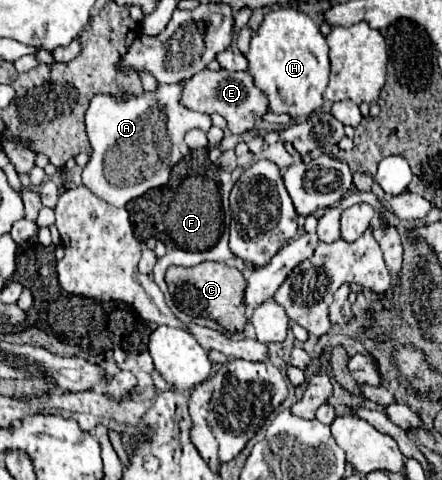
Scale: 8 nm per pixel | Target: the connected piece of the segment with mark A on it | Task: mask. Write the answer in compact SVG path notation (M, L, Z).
M182 82L158 84L154 92L142 92L140 96L94 96L86 112L86 134L92 154L82 172L84 186L116 208L124 208L130 200L144 196L148 190L164 186L170 180L172 168L182 158L178 146L182 144L184 134L190 128L208 132L212 126L208 114L190 112L180 98Z

